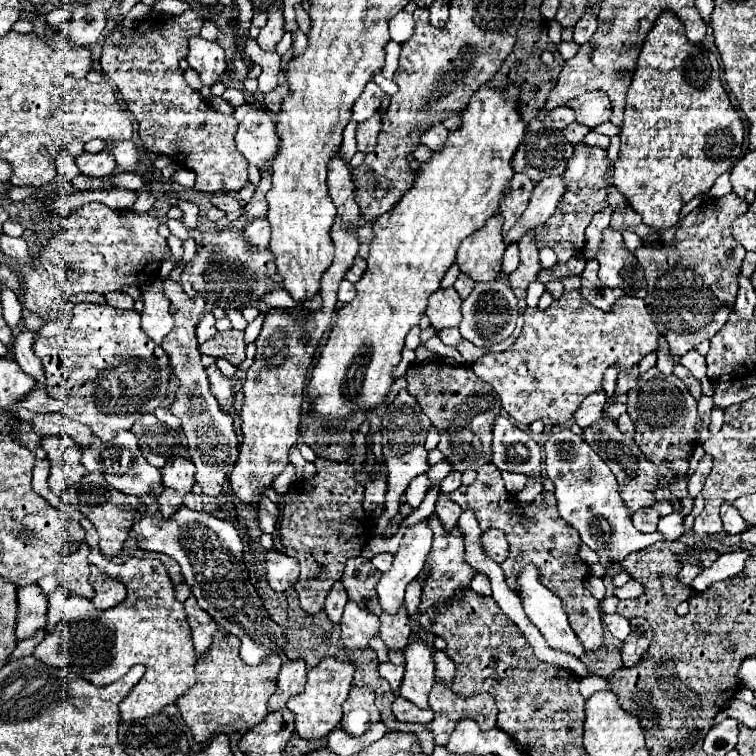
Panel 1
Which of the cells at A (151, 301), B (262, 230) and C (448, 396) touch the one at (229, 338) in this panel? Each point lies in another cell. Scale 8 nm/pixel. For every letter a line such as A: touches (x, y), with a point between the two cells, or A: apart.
A: apart
B: apart
C: apart

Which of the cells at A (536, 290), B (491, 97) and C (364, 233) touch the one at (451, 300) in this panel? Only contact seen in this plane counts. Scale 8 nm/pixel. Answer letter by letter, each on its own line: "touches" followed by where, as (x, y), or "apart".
A: apart
B: touches (429, 297)
C: apart

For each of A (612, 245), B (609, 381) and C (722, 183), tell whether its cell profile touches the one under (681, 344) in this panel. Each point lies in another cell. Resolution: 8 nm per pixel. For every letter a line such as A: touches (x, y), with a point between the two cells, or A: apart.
A: touches (644, 273)
B: apart
C: touches (722, 196)

